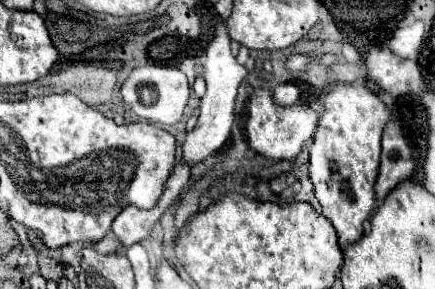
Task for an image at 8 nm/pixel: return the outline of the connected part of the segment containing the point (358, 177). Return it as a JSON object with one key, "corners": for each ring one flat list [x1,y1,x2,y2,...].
{"corners":[[336,82,330,86,330,92,324,96,324,114,318,122,318,130,314,134,314,142,310,148,310,180,314,184,316,200,322,206,322,214,332,222,340,248,346,248,360,240,364,234,364,222,370,218,376,206,374,184,378,176,380,164,380,138,384,124,392,118,388,108,374,96,364,84,342,84]]}

